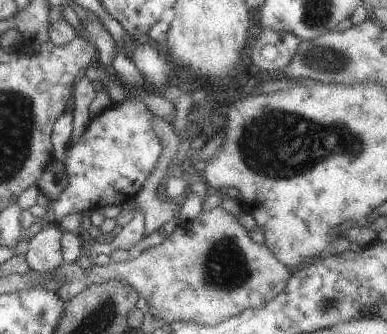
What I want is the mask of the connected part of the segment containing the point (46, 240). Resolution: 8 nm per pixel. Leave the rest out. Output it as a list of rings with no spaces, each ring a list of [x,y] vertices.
[[[46,227],[28,241],[26,265],[30,271],[40,275],[50,275],[64,263],[60,251],[60,237],[62,237],[60,229]]]

